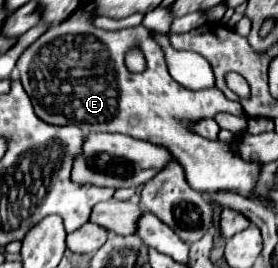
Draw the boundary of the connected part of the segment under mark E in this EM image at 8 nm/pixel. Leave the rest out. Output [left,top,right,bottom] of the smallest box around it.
[17,25,259,197]

